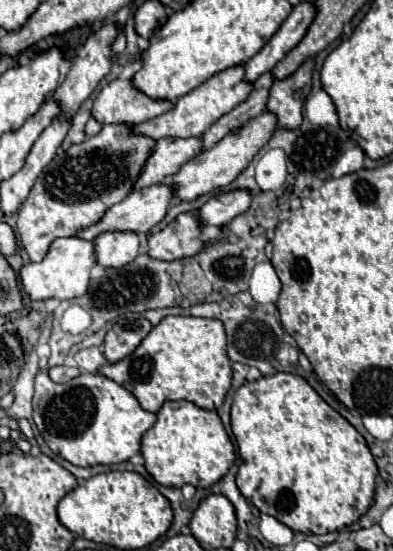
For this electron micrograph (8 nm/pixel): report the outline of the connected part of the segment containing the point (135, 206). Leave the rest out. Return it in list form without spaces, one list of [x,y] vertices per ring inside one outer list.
[[[155,184],[155,186],[143,188],[143,190],[131,192],[125,200],[121,200],[115,206],[111,206],[97,224],[79,230],[75,236],[77,238],[83,238],[83,240],[95,240],[103,232],[135,232],[135,234],[147,234],[155,224],[159,224],[165,218],[165,212],[167,212],[167,208],[169,208],[171,202],[173,202],[173,190],[171,190],[169,184]]]

